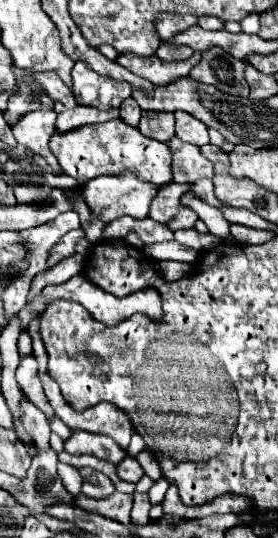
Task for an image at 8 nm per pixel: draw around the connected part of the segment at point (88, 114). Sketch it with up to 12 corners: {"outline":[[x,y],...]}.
{"outline":[[55,100],[57,132],[119,118],[117,108],[97,110],[78,105],[67,109]]}

